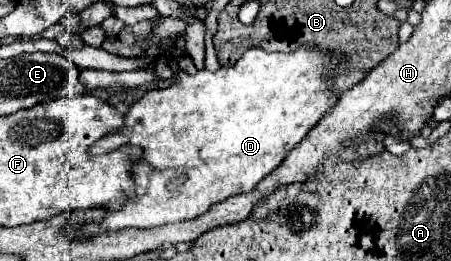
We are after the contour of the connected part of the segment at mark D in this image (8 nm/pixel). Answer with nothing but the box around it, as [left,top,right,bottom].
[81,46,331,238]

